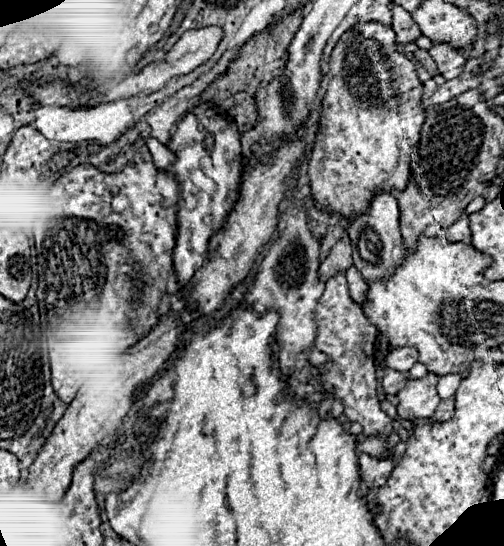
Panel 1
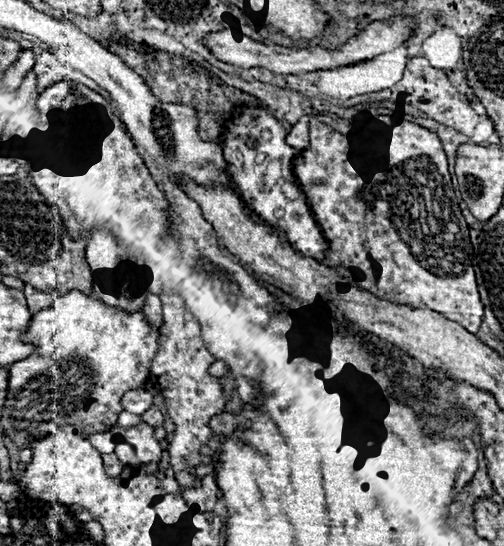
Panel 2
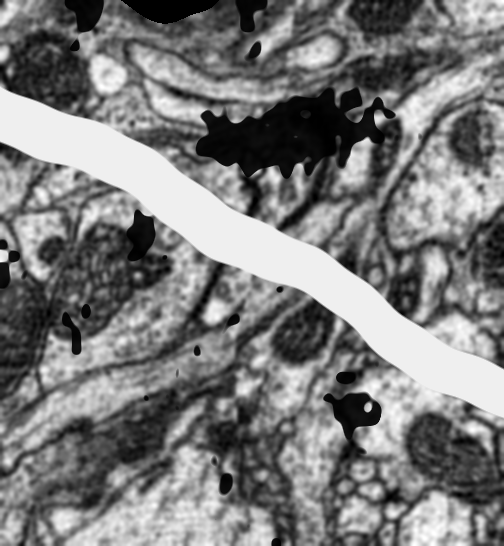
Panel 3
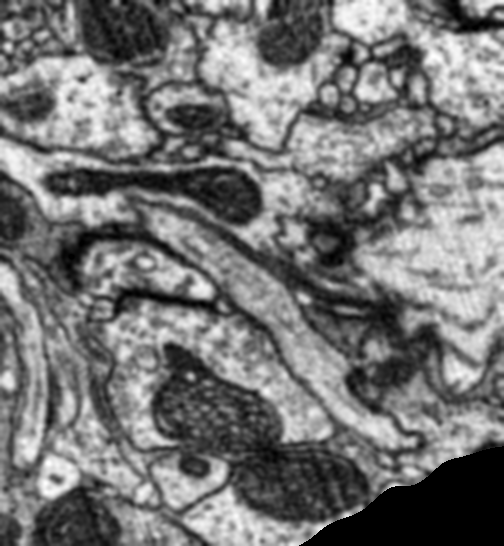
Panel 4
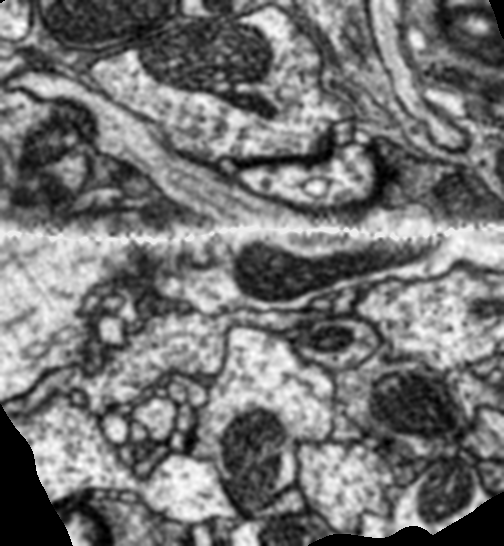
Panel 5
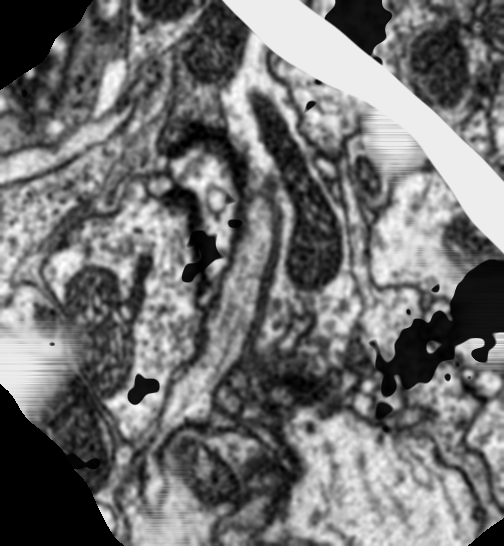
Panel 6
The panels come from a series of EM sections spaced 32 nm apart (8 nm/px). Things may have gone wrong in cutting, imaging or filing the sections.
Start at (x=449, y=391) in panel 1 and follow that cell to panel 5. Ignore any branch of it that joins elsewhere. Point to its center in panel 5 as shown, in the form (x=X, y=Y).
(x=178, y=442)

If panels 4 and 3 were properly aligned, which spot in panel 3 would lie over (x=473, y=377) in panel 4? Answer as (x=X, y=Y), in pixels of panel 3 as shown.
(x=49, y=538)

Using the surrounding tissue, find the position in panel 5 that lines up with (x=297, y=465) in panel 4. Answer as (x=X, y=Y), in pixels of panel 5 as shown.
(x=115, y=30)

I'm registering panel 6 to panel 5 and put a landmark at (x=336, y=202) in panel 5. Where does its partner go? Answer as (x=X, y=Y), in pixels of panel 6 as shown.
(x=229, y=176)

